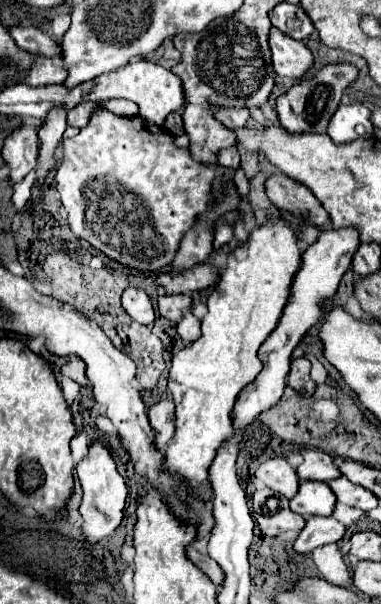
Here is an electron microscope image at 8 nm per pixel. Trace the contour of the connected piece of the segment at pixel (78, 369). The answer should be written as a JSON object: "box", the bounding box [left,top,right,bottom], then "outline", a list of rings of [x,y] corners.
{"box":[61,357,87,387],"outline":[[[73,357],[69,359],[63,367],[61,367],[61,373],[69,379],[73,379],[75,383],[79,383],[81,387],[87,385],[87,377],[85,377],[85,363],[79,359],[79,357]]]}

